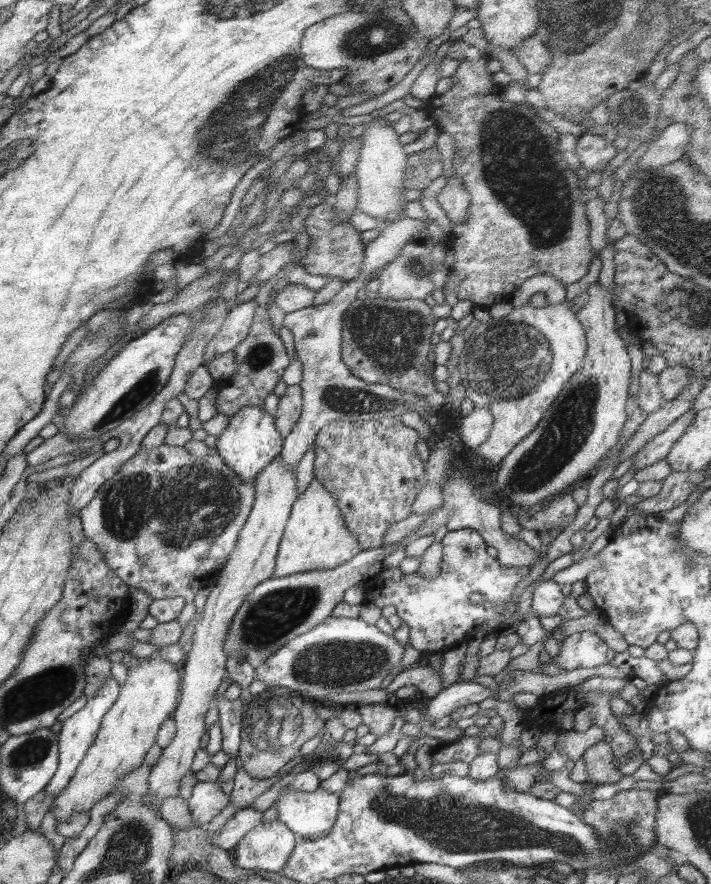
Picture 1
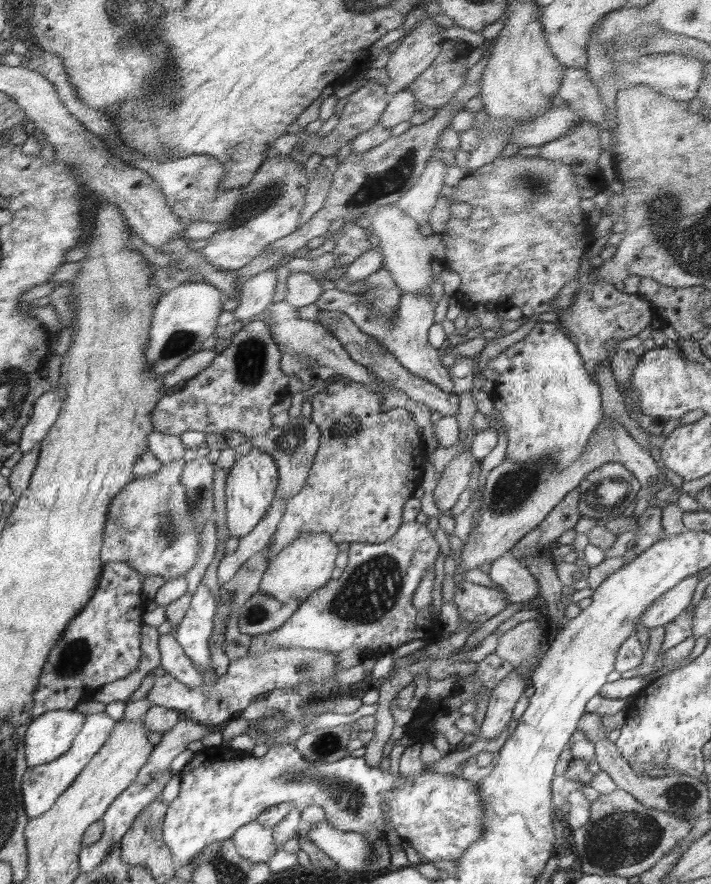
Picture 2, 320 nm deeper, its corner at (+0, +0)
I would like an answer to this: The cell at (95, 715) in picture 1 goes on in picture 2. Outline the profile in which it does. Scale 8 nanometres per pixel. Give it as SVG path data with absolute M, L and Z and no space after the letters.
M106 712L100 714L90 714L86 716L86 721L82 725L80 733L72 742L72 746L66 754L52 762L30 767L24 774L24 792L25 812L29 818L38 818L48 812L57 800L76 782L77 776L93 760L93 756L105 746L105 742L117 727L117 721L110 717Z

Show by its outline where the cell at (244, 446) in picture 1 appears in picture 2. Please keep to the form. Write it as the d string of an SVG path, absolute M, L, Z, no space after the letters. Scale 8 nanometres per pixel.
M253 448L245 456L236 458L226 481L226 528L232 538L249 535L269 512L277 494L277 466L270 454Z

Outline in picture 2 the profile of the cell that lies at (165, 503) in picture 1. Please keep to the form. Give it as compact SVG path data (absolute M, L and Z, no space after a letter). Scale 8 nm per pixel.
M185 460L172 461L150 477L133 478L126 492L109 504L110 524L106 527L106 548L102 547L102 560L127 562L144 576L162 576L165 580L183 576L196 561L200 532L197 518L191 512L180 482Z

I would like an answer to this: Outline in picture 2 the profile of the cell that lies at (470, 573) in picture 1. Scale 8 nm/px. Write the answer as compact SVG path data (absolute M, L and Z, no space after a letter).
M409 498L403 508L403 519L399 529L386 542L370 544L348 543L348 563L340 578L330 579L305 601L300 603L298 610L286 622L272 632L251 635L250 654L264 655L273 649L316 649L328 650L338 655L343 650L356 648L363 658L380 658L398 649L414 638L434 642L442 627L437 616L427 610L414 608L412 597L416 587L426 571L433 570L440 544L434 539L426 524L418 523L416 515L421 511L420 499Z

